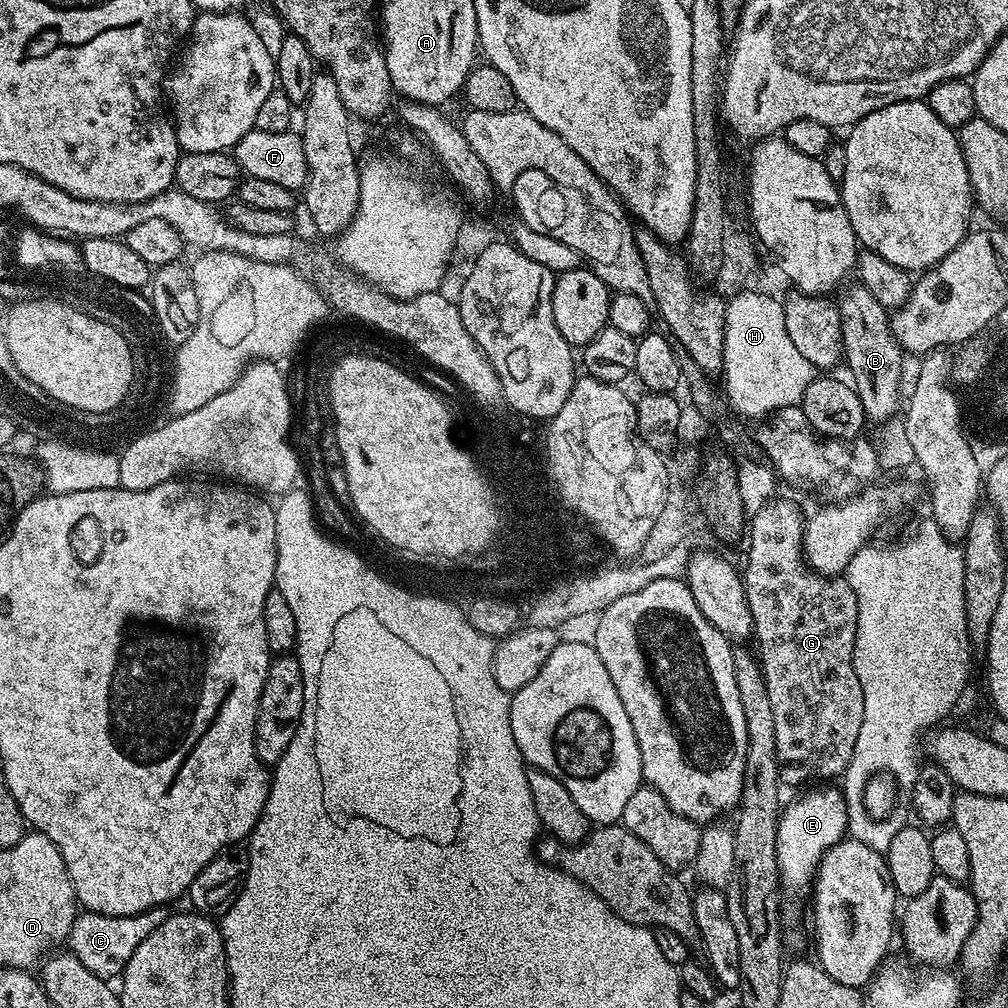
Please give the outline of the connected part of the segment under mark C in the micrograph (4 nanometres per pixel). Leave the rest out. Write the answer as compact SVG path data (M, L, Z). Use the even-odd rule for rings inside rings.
M164 906L151 908L133 916L111 916L87 910L81 911L73 922L72 929L69 930L66 939L67 951L74 958L78 958L78 962L82 962L82 966L86 966L90 974L98 974L105 978L119 977L126 962L130 962L130 954L134 954L134 950L142 946L145 938L149 934L154 934L158 926L162 926L162 922L166 922L169 914L169 909Z

